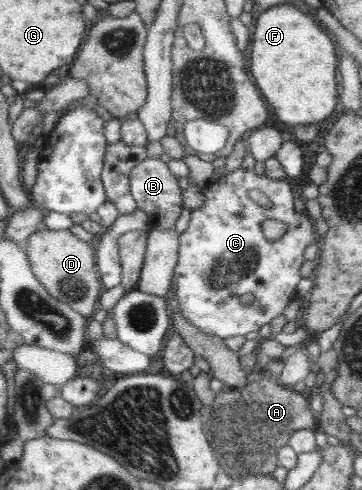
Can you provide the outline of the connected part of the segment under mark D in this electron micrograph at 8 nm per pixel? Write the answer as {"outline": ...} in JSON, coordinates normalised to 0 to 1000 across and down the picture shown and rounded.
{"outline":[[[113,463],[61,498],[77,520],[94,563],[122,582],[138,604],[188,618],[232,647],[254,647],[271,631],[271,612],[287,584],[262,537],[262,498],[246,498],[182,469]]]}

